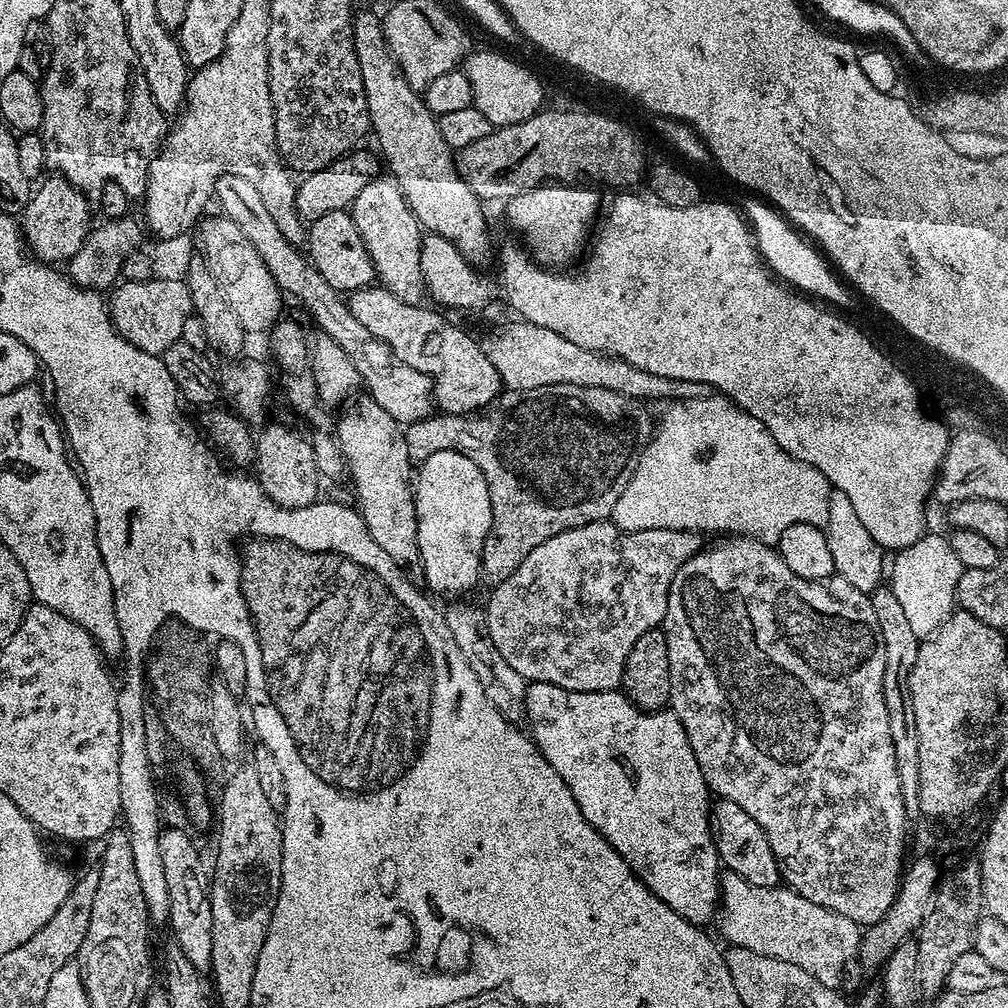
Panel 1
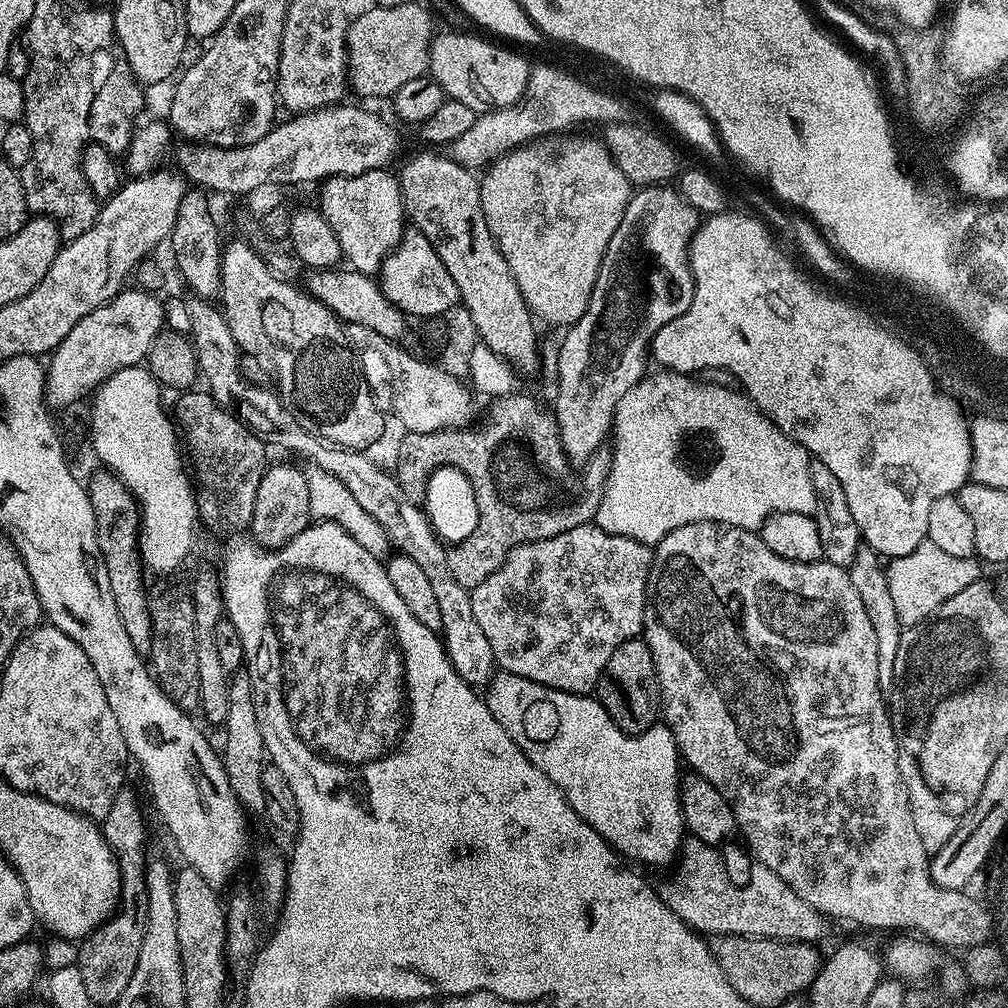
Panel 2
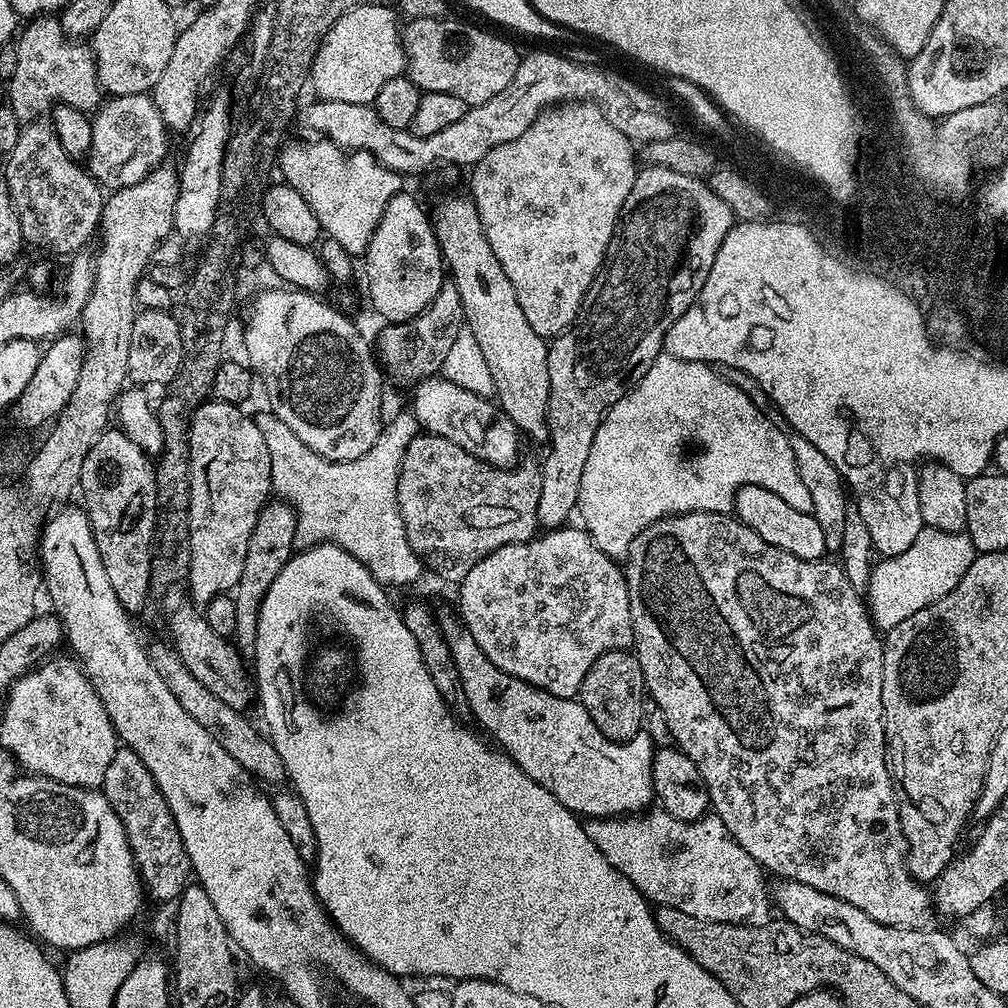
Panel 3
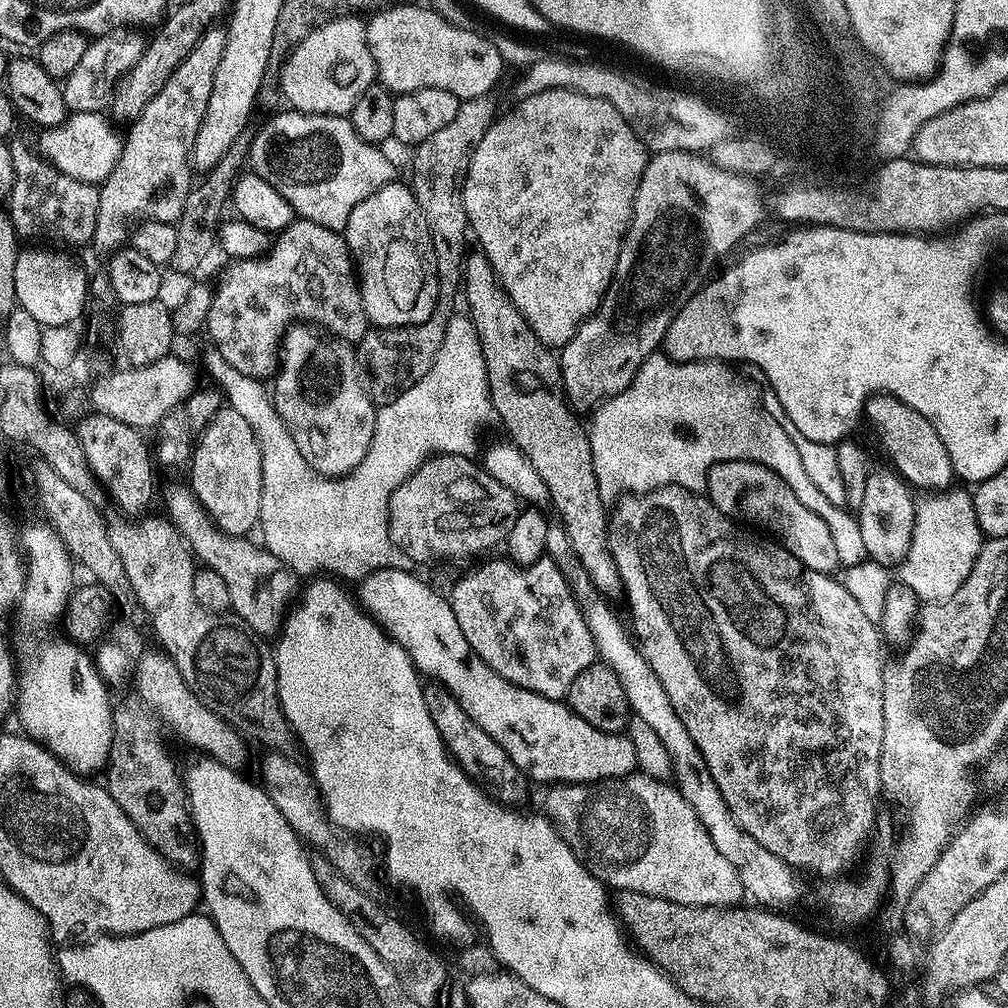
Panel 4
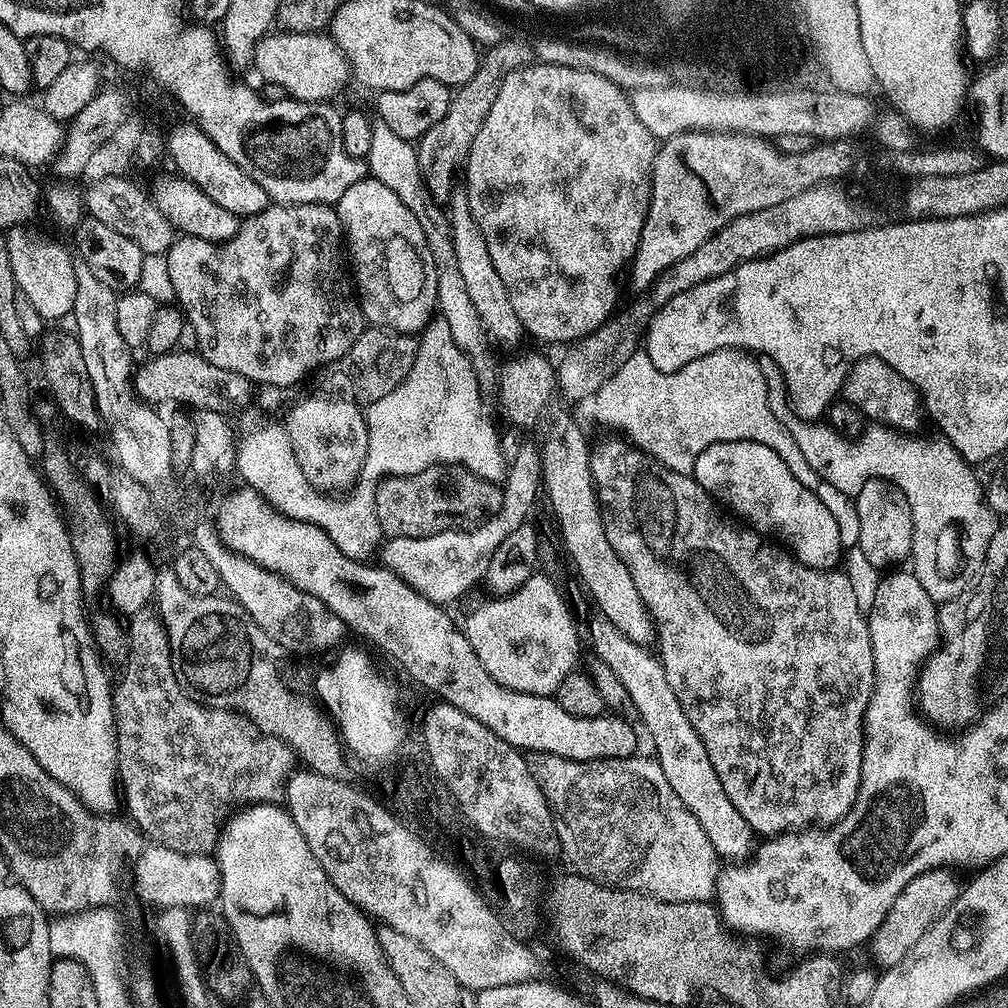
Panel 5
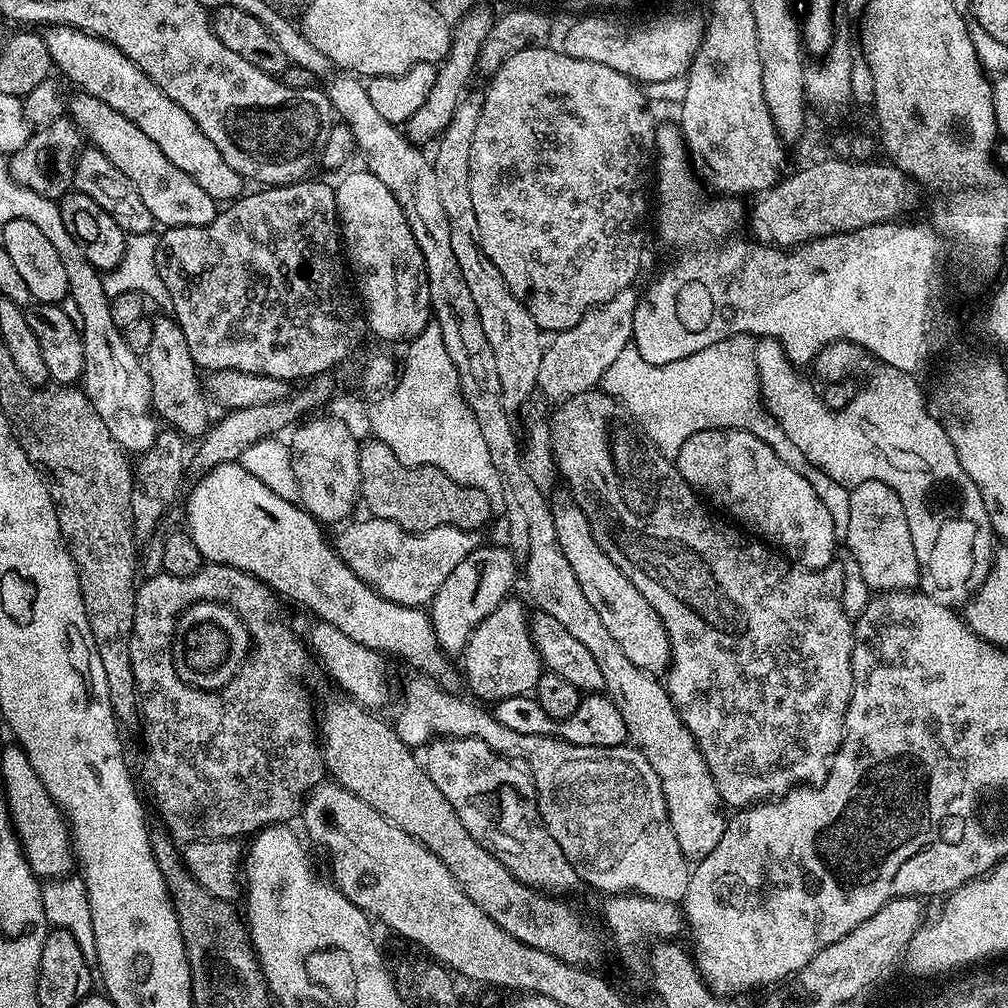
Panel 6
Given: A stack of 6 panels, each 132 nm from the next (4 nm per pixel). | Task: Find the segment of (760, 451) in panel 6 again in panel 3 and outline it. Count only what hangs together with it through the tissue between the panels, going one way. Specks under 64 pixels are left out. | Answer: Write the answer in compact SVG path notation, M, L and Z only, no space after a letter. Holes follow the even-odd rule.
M747 484L736 491L734 515L747 528L754 530L754 534L758 534L766 542L770 542L798 558L803 560L825 559L828 552L826 538L822 538L822 526L818 526L818 522L812 517L812 514L794 510L794 506L789 506L784 499L778 498L778 494L774 494L762 486Z

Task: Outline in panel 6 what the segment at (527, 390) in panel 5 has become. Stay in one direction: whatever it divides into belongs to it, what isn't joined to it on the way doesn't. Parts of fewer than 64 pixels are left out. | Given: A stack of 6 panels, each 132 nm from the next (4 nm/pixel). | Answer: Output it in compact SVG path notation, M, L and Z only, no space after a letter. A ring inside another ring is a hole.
M571 499L555 501L552 504L554 514L554 531L558 533L558 542L562 546L562 554L566 554L566 562L574 570L574 578L578 578L578 586L582 586L582 594L586 594L586 602L598 610L598 618L602 618L602 623L606 625L606 630L610 630L610 635L614 637L614 642L622 646L622 654L634 662L643 672L649 674L664 674L668 671L668 665L672 659L672 647L666 634L666 626L658 618L654 606L646 602L646 598L606 558L602 546L596 544L594 530L582 514L578 505L572 503Z

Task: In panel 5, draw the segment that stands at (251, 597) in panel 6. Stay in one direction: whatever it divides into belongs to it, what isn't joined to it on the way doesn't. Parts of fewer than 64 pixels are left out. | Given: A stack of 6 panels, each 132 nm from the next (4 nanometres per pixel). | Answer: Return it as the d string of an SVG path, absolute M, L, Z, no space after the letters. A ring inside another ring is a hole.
M145 610L134 614L126 624L128 633L128 661L123 664L124 677L115 681L112 688L112 713L116 715L116 775L118 788L122 793L122 804L128 807L127 815L131 823L135 824L149 840L156 844L166 846L170 850L178 850L178 854L198 854L206 856L216 851L216 842L220 837L224 804L236 804L232 806L247 806L250 804L280 804L284 799L284 785L288 777L294 771L294 757L287 746L278 738L270 734L262 734L258 726L250 724L243 714L228 712L225 708L209 708L207 704L200 704L189 698L172 674L172 651L168 645L168 635L164 624L160 621L155 611Z

